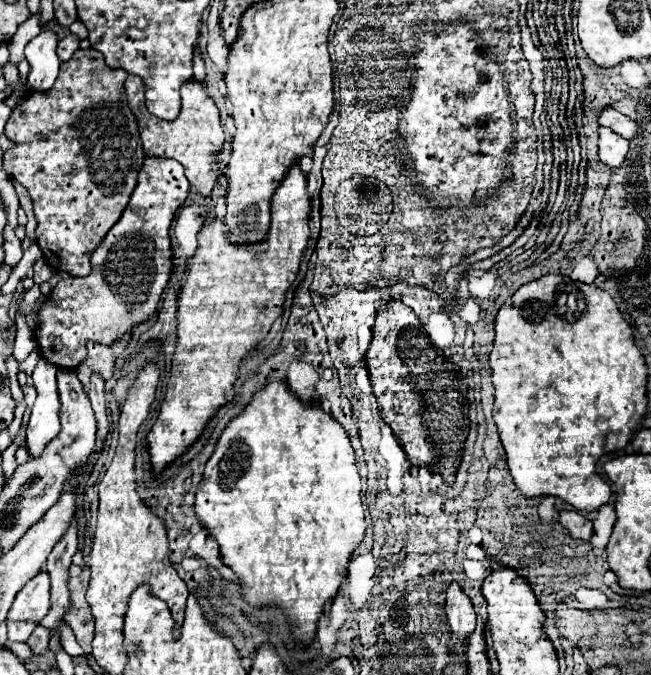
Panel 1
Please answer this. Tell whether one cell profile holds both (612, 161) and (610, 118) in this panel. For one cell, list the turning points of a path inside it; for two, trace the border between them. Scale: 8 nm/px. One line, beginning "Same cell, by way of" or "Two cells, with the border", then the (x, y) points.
Two cells, with the border (600, 126), (610, 129), (613, 133), (617, 133), (617, 135), (620, 135), (621, 137), (630, 140)

